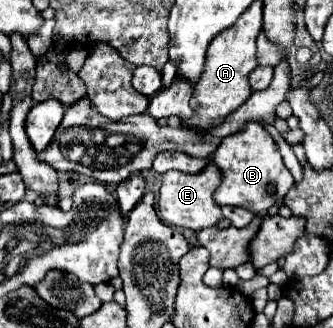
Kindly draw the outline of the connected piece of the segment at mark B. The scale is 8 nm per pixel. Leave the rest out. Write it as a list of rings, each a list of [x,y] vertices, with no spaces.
[[[247,123],[243,131],[225,137],[211,159],[223,171],[223,181],[215,191],[215,201],[219,205],[243,207],[259,215],[271,205],[283,201],[287,191],[293,187],[293,177],[281,159],[277,143],[259,123]]]

